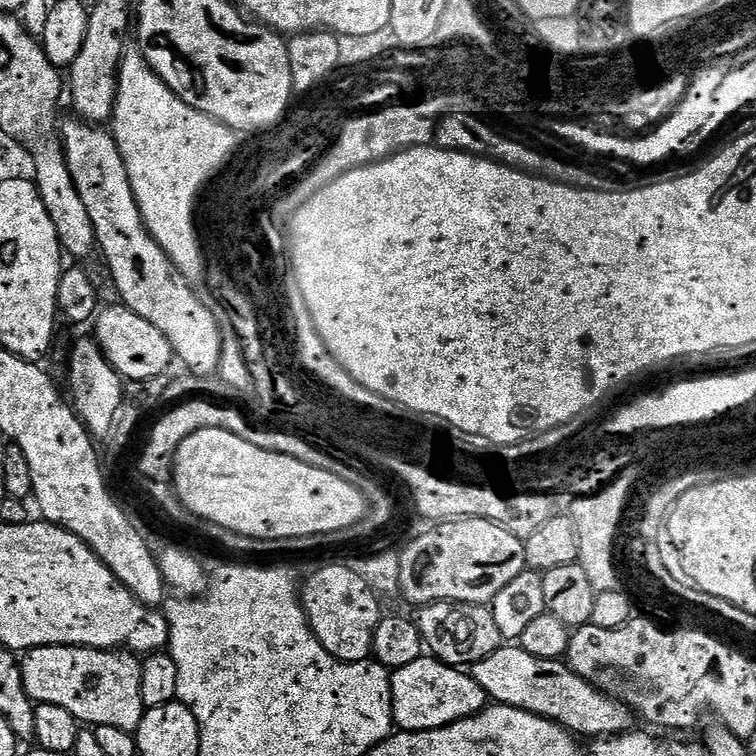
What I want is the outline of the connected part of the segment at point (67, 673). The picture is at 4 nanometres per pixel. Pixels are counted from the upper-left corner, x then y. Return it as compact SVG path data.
M51 644L29 648L20 660L20 673L26 694L36 704L62 706L70 710L77 722L84 726L118 726L118 730L135 733L146 711L142 702L141 661L127 650L107 648L79 648L73 644Z

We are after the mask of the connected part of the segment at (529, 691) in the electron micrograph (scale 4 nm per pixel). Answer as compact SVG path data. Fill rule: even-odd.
M501 646L490 658L471 665L470 675L488 695L489 701L526 710L568 729L577 737L603 738L623 736L633 731L634 713L622 701L607 692L599 692L590 682L586 682L563 659L547 660L526 654L519 646Z

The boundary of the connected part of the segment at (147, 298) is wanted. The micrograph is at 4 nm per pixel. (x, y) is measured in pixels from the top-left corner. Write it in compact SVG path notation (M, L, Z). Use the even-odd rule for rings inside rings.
M79 119L63 121L62 147L64 158L68 161L68 169L76 183L78 194L86 205L86 214L90 214L90 222L94 222L96 242L99 251L104 251L104 260L108 263L108 272L116 283L116 292L119 303L124 307L134 310L142 318L149 320L170 342L172 351L177 361L184 360L189 373L193 376L208 378L219 369L220 345L222 335L212 312L196 297L193 285L170 262L170 258L156 245L156 241L148 233L144 219L140 213L138 202L134 198L134 190L126 174L126 162L122 162L122 154L116 145L116 139L111 131L100 126L85 126Z

